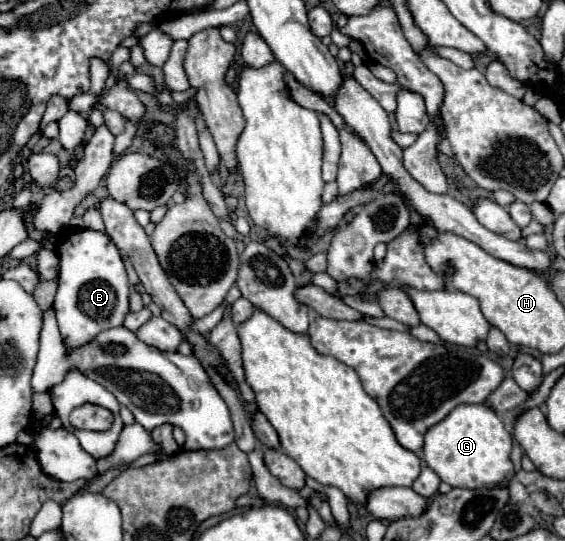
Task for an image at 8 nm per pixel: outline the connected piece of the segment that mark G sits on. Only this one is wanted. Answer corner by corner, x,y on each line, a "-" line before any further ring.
459,405
425,433
423,461
451,487
481,489
507,485
515,475
511,463
513,437
487,405

